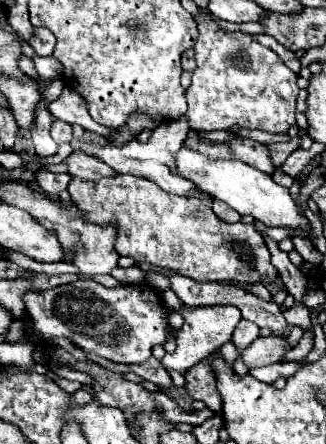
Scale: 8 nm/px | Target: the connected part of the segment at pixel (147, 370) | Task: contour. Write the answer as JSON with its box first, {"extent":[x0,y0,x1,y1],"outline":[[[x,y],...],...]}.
{"extent":[86,353,171,388],"outline":[[[93,353],[86,354],[92,362],[99,364],[103,368],[109,368],[109,370],[113,370],[113,372],[121,372],[121,374],[135,372],[135,374],[139,374],[141,378],[145,378],[145,380],[161,386],[161,388],[169,388],[169,386],[171,386],[171,378],[169,378],[167,370],[165,370],[165,368],[161,366],[161,362],[155,360],[153,356],[151,356],[149,360],[145,360],[145,362],[141,362],[141,364],[117,364],[117,362],[111,362],[111,360],[99,357]]]}

